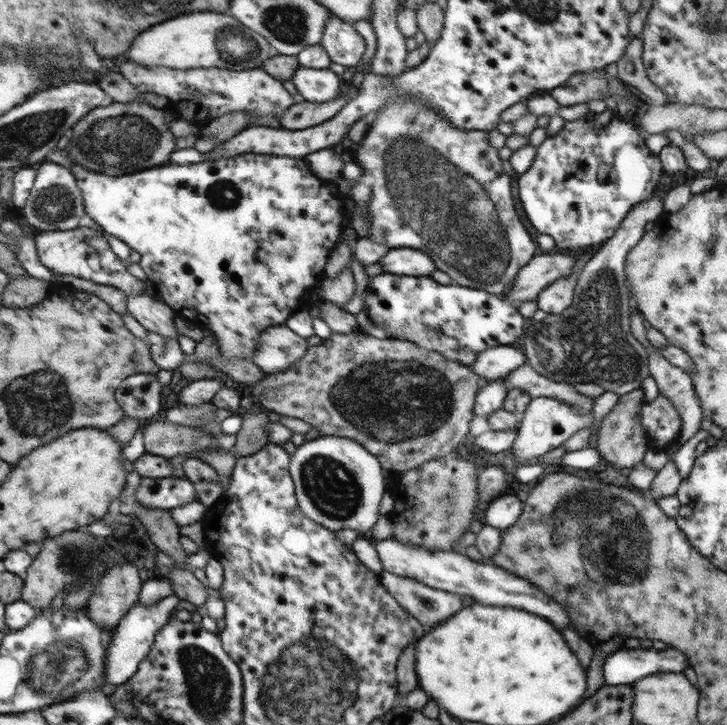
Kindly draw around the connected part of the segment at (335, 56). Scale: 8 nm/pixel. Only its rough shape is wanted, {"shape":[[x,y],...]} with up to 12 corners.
{"shape":[[336,16],[323,40],[331,62],[356,66],[366,42],[355,26]]}

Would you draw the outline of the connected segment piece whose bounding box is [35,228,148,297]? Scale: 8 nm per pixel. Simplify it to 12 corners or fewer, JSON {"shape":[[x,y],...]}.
{"shape":[[103,230],[46,231],[39,260],[58,274],[147,294]]}

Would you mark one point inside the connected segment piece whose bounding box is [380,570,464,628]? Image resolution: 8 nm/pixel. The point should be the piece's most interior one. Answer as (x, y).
(431, 606)

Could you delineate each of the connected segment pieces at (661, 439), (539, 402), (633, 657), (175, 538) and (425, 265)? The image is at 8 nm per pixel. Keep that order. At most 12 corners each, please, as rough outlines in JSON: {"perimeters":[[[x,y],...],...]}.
{"perimeters":[[[659,394],[639,408],[648,448],[666,451],[682,414]],[[531,397],[512,446],[518,466],[558,448],[595,416]],[[629,644],[608,654],[604,684],[628,685],[651,674],[684,673],[679,650]],[[142,506],[138,524],[178,566],[190,560],[171,509]],[[390,249],[378,264],[384,273],[430,277],[430,256]]]}

